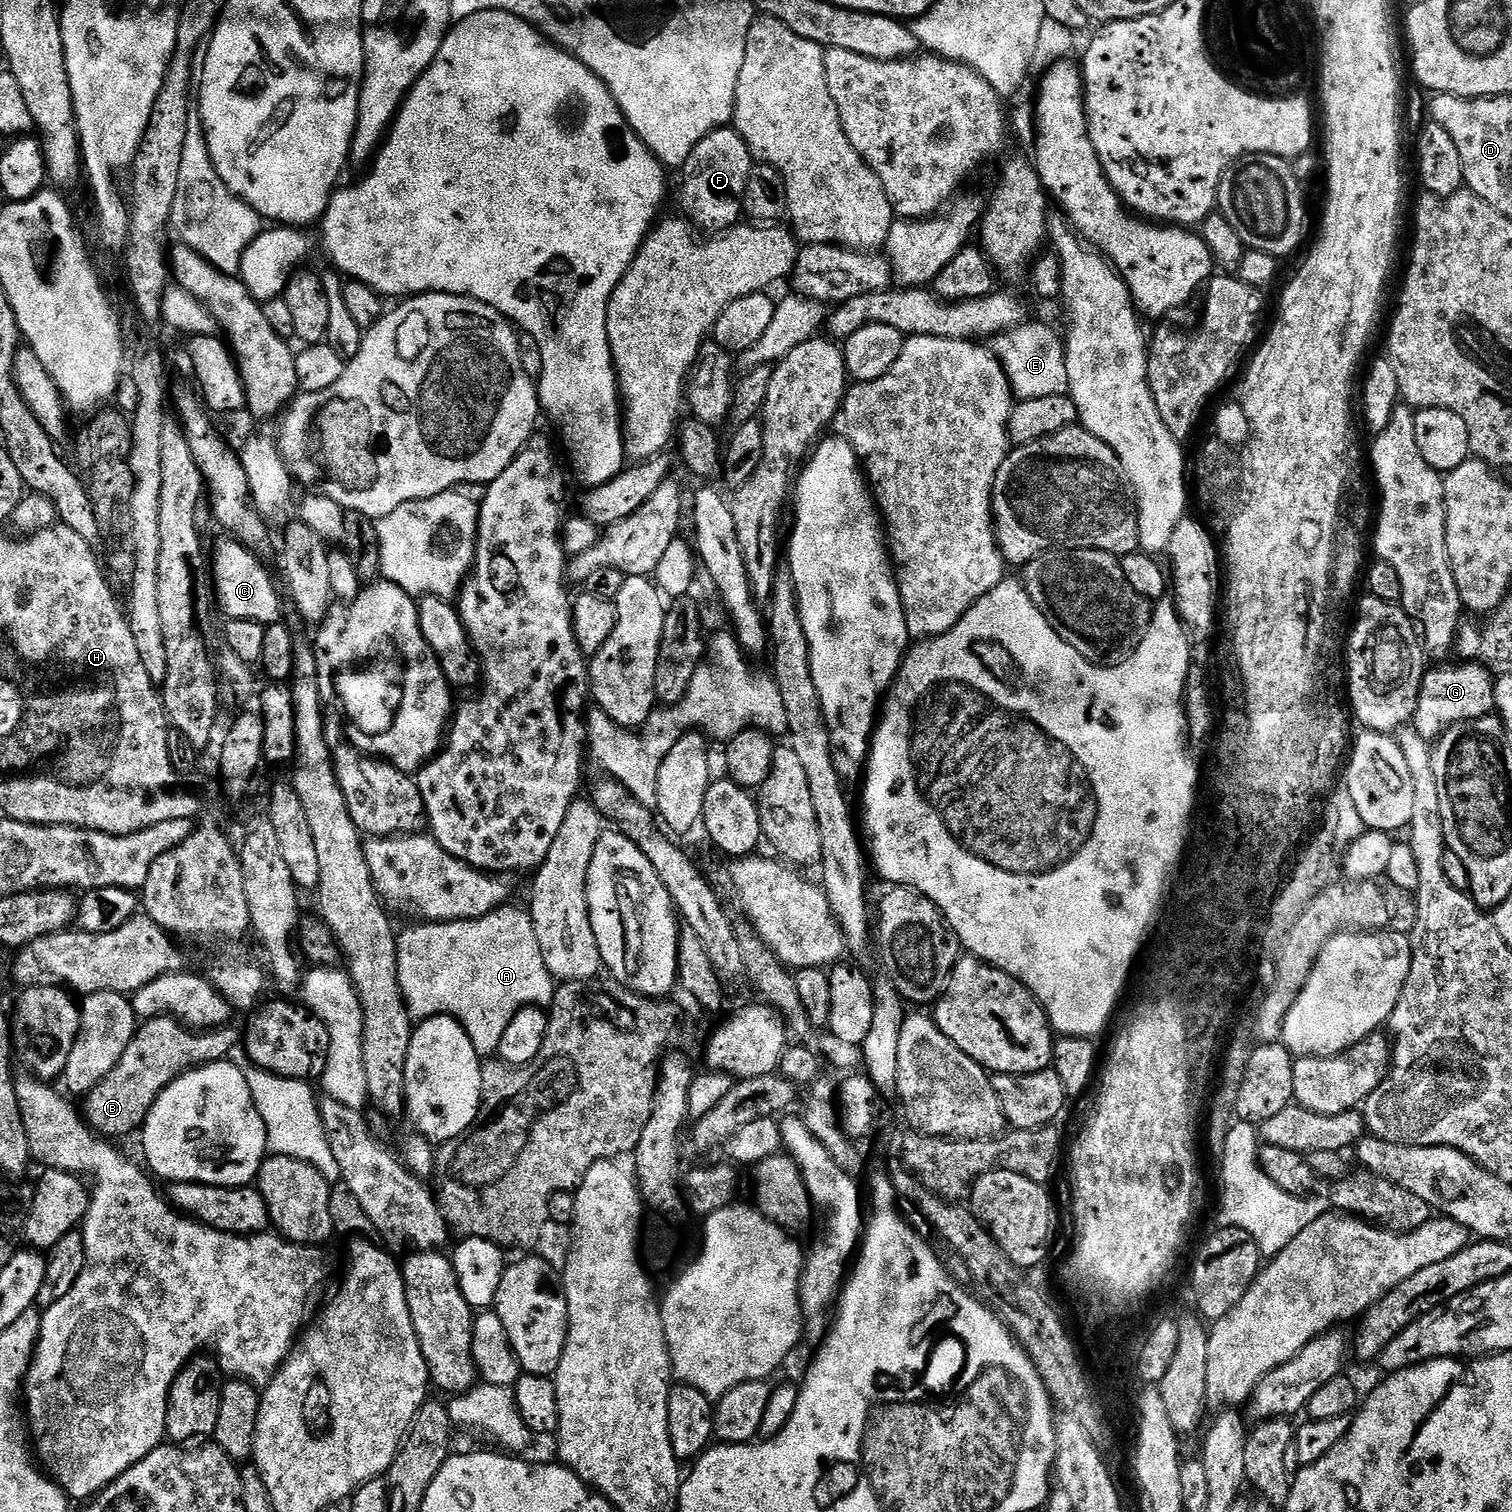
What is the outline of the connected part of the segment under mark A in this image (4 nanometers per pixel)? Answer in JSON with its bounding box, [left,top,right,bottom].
[396,906,557,1058]

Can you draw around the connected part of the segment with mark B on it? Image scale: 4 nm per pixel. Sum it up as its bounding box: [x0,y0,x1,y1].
[82,1015,241,1138]

